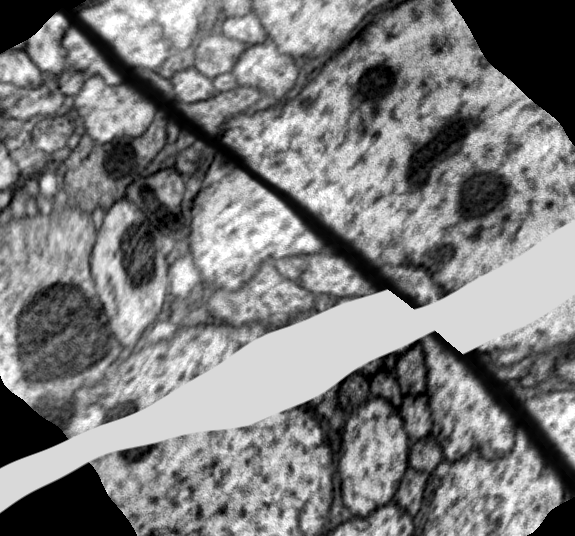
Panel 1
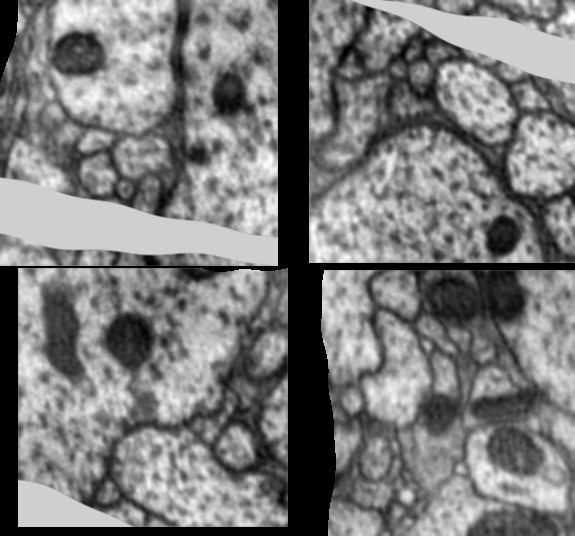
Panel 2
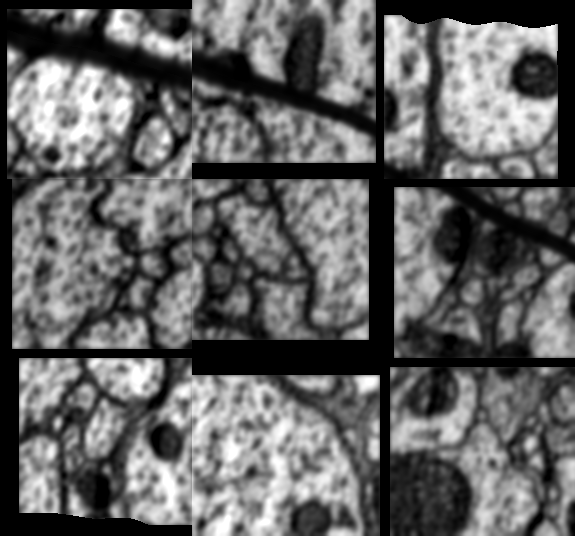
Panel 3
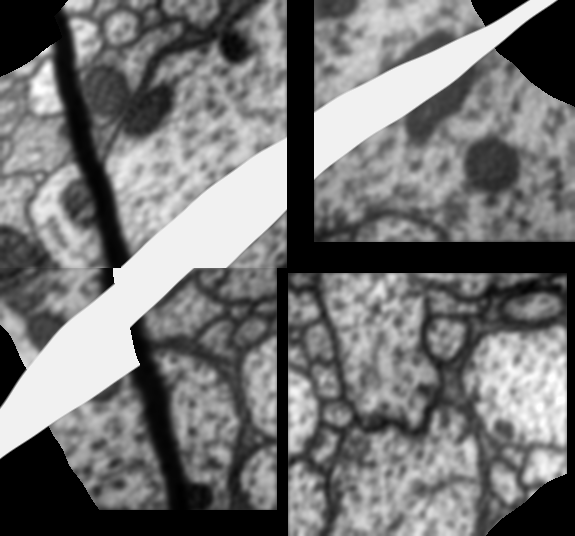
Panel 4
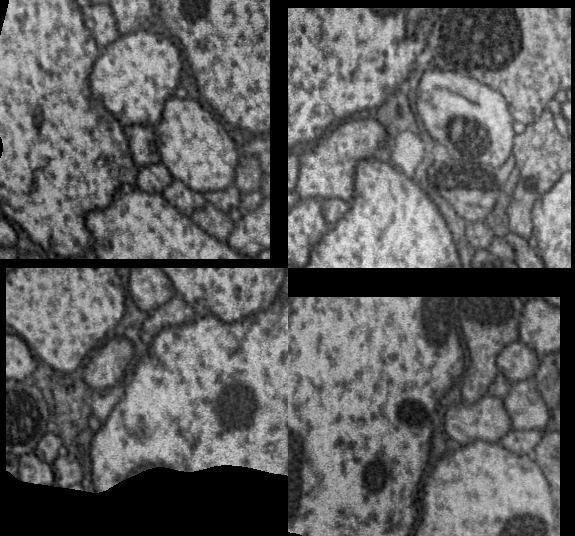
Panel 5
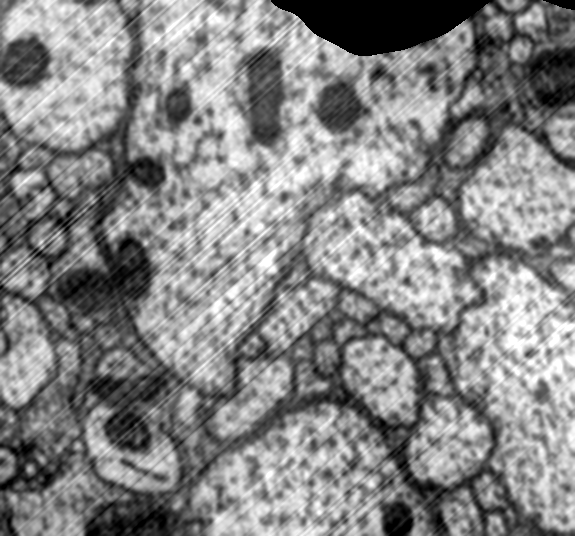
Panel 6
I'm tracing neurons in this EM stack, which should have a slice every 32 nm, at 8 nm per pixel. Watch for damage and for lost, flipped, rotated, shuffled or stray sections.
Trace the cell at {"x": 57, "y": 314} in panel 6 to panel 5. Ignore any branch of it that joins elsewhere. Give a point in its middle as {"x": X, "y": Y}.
{"x": 526, "y": 259}

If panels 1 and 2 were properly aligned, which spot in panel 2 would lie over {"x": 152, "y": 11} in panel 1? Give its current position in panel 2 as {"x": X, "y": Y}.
{"x": 15, "y": 247}

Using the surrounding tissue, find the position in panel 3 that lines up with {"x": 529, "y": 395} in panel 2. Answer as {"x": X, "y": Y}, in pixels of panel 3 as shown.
{"x": 424, "y": 333}

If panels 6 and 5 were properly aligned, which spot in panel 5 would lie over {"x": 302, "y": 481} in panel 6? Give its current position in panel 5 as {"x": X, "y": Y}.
{"x": 300, "y": 71}

